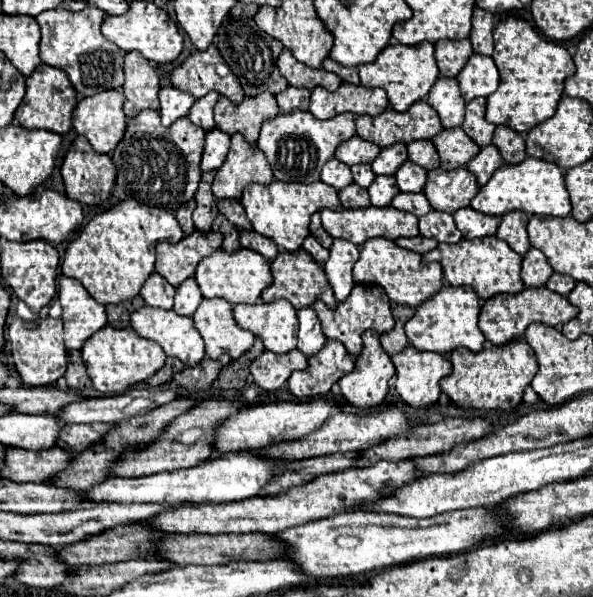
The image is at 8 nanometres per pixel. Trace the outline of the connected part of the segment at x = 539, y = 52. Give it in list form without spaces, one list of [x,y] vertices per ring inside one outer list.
[[[518,17],[502,19],[498,23],[498,27],[494,29],[494,55],[492,55],[492,59],[500,71],[500,87],[488,97],[486,119],[492,125],[506,125],[518,133],[528,133],[532,127],[550,119],[556,113],[556,105],[564,93],[564,79],[574,75],[574,71],[576,71],[572,57],[568,55],[568,51],[562,45],[544,39],[540,33],[534,31],[534,27],[528,21],[518,19]]]

